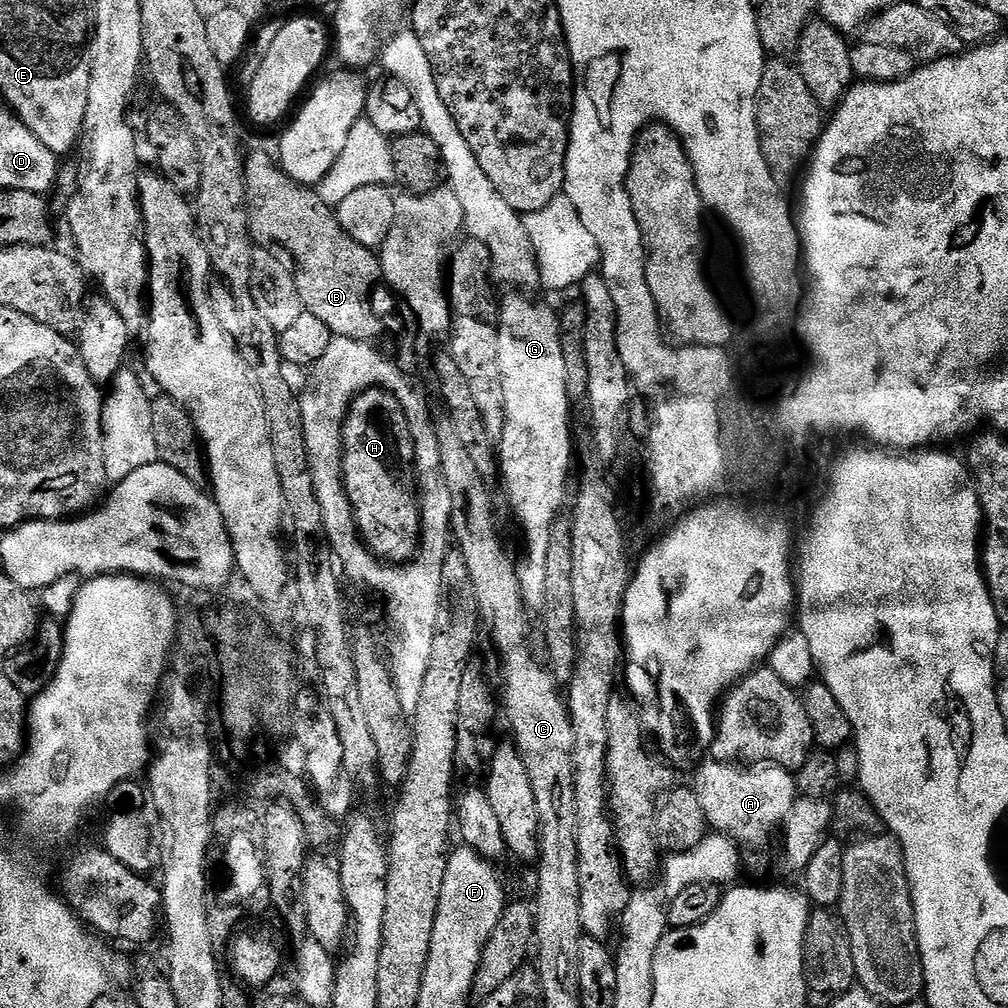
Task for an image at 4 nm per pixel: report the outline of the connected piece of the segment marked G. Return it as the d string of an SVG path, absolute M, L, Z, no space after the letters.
M528 294L503 297L498 308L498 362L502 366L502 391L506 393L506 426L498 442L500 476L508 483L508 500L516 511L516 520L524 531L524 557L516 564L518 582L525 605L532 610L544 607L543 599L550 581L548 555L551 530L561 515L564 487L572 468L572 430L568 426L566 363L563 357L561 321L544 304L531 300Z

